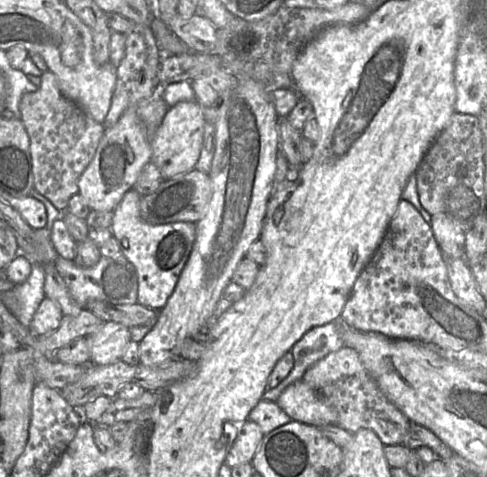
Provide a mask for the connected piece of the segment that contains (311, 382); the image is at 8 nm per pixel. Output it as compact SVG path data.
M344 345L338 351L329 353L313 364L302 380L337 410L336 425L339 427L351 433L362 428L370 429L384 446L404 442L412 422L383 394L353 348Z

